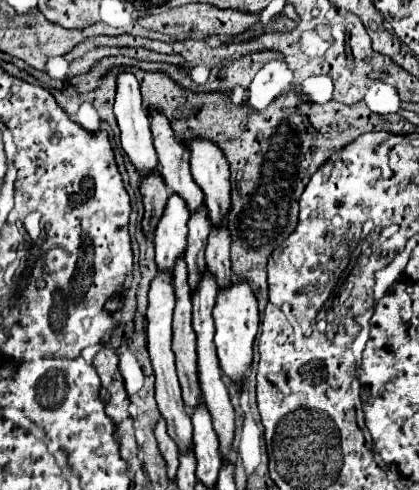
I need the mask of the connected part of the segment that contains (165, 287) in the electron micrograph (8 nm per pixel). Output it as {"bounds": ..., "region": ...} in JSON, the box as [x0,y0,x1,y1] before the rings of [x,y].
{"bounds":[146,274,192,452],"region":[[[156,274],[154,280],[150,282],[150,290],[148,290],[148,310],[146,310],[146,334],[148,334],[148,352],[150,352],[150,360],[154,366],[154,376],[156,376],[156,402],[160,408],[160,414],[164,416],[166,424],[168,424],[168,434],[170,438],[178,444],[178,450],[184,452],[190,448],[192,444],[192,422],[190,422],[190,414],[182,402],[180,396],[180,384],[178,384],[178,376],[176,376],[176,366],[174,366],[174,352],[172,352],[172,312],[174,312],[174,294],[172,294],[172,278],[168,278],[168,274]]]}

